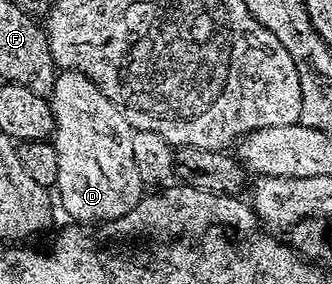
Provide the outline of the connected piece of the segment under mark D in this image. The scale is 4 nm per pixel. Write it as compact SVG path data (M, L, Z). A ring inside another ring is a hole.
M78 70L60 71L55 80L53 93L49 95L49 106L53 109L53 151L57 165L55 194L61 197L61 206L77 224L100 224L113 222L119 216L131 212L143 197L143 183L139 168L135 168L135 151L131 149L134 128L125 119L120 106L111 104L103 92L86 74Z

